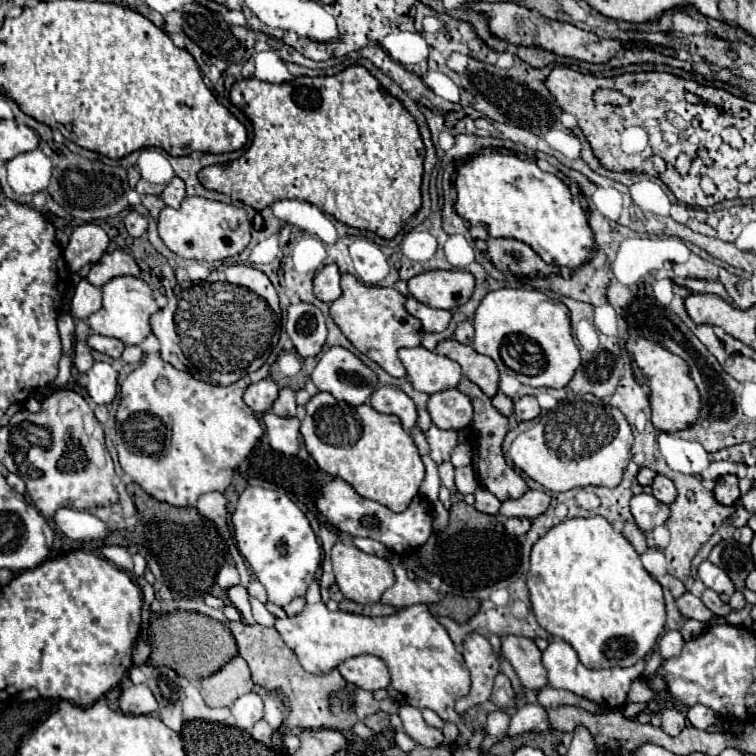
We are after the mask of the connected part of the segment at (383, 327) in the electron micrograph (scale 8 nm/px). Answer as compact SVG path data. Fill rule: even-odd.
M343 274L341 276L341 288L343 294L335 302L329 304L331 318L335 324L339 324L341 332L347 336L347 340L367 358L377 362L387 374L395 378L405 376L405 368L397 356L399 348L415 348L421 344L423 326L417 318L413 318L405 310L405 296L401 296L393 288L383 286L365 286L355 276Z

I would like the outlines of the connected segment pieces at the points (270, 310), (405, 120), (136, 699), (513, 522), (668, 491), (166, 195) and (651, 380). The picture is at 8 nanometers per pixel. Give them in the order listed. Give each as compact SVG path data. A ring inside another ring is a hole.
M227 266L211 276L221 280L173 290L171 302L151 316L151 330L161 342L161 356L171 366L207 384L227 386L255 372L279 342L281 310L271 280L249 266Z
M349 66L335 76L323 78L299 76L283 84L243 78L233 84L229 98L253 124L253 142L241 158L199 172L199 182L207 190L223 192L255 210L281 198L305 200L347 226L371 230L389 240L421 208L425 148L415 118L363 66Z
M145 684L121 690L119 708L125 714L153 714L157 710L157 700Z
M509 518L509 520L505 522L505 530L507 530L507 534L511 534L511 536L521 536L521 534L525 534L529 528L531 528L531 522L529 522L527 518Z
M655 476L655 480L653 480L653 484L651 484L651 488L653 488L653 496L659 500L659 502L663 502L663 504L671 504L675 498L677 498L677 488L675 488L675 484L669 480L669 478L665 478L665 476Z
M175 176L175 178L165 186L161 198L163 198L163 202L165 202L167 206L171 206L171 208L179 208L181 200L185 198L185 184L183 184L183 180Z
M645 338L629 340L627 352L631 356L631 368L635 372L635 380L639 380L639 384L649 388L653 426L663 432L677 432L691 426L699 416L701 400L699 400L699 390L689 374L687 362L675 356L673 352L665 350L663 346L649 342Z

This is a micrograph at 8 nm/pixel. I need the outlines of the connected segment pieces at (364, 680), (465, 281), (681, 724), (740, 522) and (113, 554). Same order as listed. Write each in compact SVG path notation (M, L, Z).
M363 654L363 656L349 658L349 660L341 662L337 666L337 670L341 672L341 676L347 682L351 682L367 692L375 692L375 690L389 686L389 670L387 670L385 662L377 656Z
M431 270L413 276L407 282L409 294L421 304L453 310L465 304L473 294L475 278L467 270Z
M667 708L663 712L661 728L671 736L677 736L685 727L686 717L677 708Z
M737 504L737 510L733 512L733 516L731 516L731 524L735 526L735 528L741 528L741 526L745 526L747 524L747 520L749 520L749 512L741 506L741 504Z
M103 546L101 554L107 560L111 560L113 564L121 566L123 570L127 570L127 572L133 570L133 558L131 558L131 554L129 554L127 548L123 548L123 546Z

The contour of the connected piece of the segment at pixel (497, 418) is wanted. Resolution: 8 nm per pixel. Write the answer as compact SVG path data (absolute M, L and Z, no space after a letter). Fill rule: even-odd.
M461 378L459 382L459 392L467 392L467 396L471 398L473 404L473 420L471 420L471 434L473 434L473 450L477 454L477 464L475 464L475 472L479 478L479 484L483 488L487 488L491 494L495 494L501 502L509 500L509 498L519 498L523 496L529 488L525 484L525 480L521 476L517 476L517 472L505 462L503 452L501 452L501 444L505 434L517 426L517 420L513 416L503 416L493 404L491 398L485 396L481 392L479 386L475 386L471 380Z

